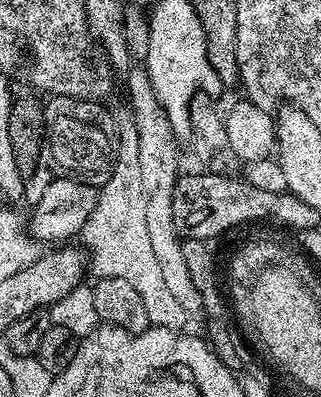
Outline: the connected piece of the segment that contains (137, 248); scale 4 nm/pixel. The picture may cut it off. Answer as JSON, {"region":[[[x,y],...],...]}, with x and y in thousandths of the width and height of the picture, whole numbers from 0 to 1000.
{"region":[[[408,290],[364,300],[368,353],[361,403],[349,438],[324,466],[308,471],[299,524],[271,559],[271,582],[293,594],[318,594],[318,610],[299,640],[299,665],[315,698],[364,695],[411,718],[449,756],[470,819],[564,834],[589,791],[561,771],[548,746],[536,746],[523,715],[502,688],[498,665],[474,640],[464,605],[458,542],[458,496],[439,441],[436,348]]]}

